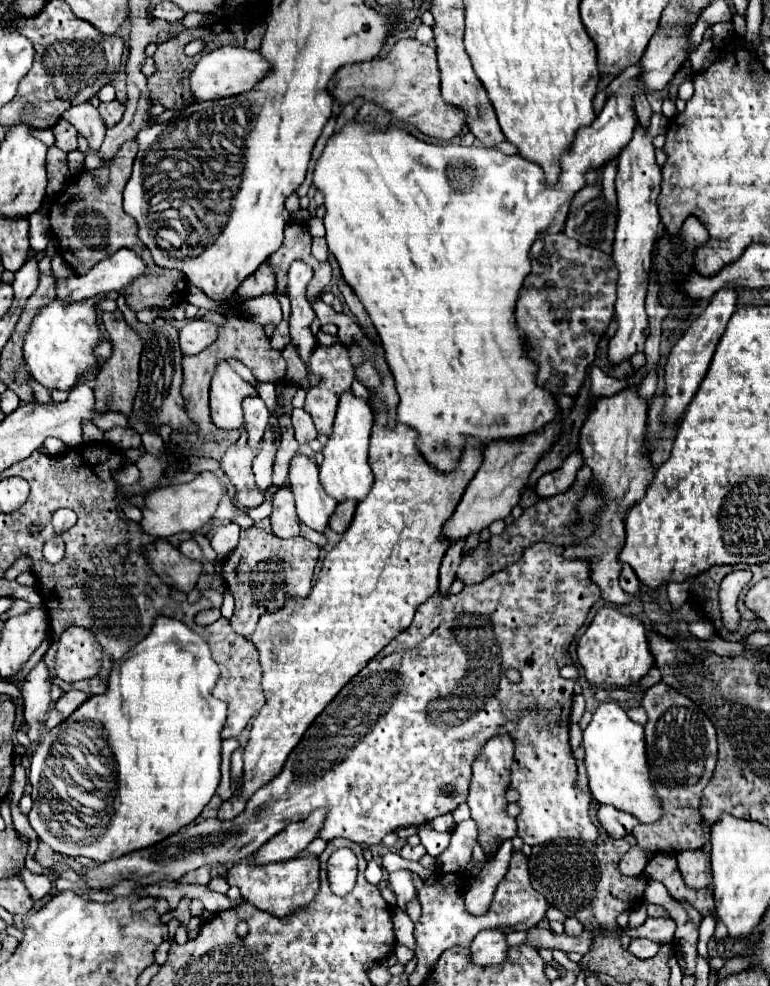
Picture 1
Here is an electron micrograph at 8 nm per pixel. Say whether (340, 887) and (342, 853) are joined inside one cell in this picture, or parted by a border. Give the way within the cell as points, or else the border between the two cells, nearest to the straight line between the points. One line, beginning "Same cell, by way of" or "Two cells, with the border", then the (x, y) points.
Same cell, by way of (345, 870)

